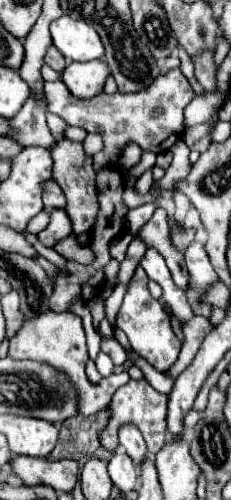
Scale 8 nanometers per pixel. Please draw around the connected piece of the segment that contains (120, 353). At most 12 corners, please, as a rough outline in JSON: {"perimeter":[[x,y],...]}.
{"perimeter":[[111,337],[101,341],[115,366],[125,363],[125,349]]}

